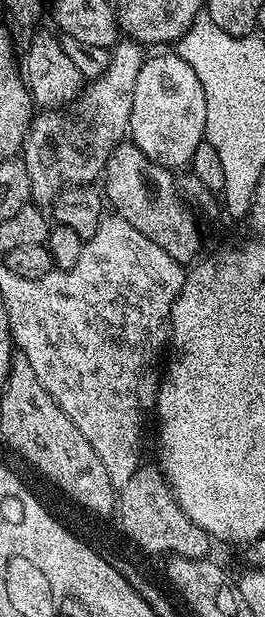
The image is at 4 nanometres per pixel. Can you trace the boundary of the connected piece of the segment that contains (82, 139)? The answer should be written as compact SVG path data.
M119 40L113 46L108 71L104 71L104 75L89 82L69 105L47 108L31 120L20 160L28 167L33 204L49 206L63 189L89 185L105 174L110 156L127 136L136 75L140 75L143 60L143 46L137 41Z

